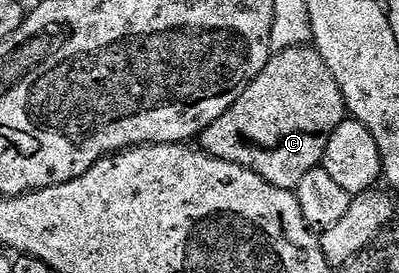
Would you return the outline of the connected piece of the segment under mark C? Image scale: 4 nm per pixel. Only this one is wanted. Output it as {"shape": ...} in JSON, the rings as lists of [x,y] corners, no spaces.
{"shape":[[[315,48],[282,49],[273,52],[266,67],[262,67],[260,74],[240,92],[236,102],[225,113],[218,115],[210,127],[200,132],[198,145],[211,157],[254,171],[274,187],[295,190],[302,175],[323,162],[330,135],[345,119],[346,106],[342,91]]]}

